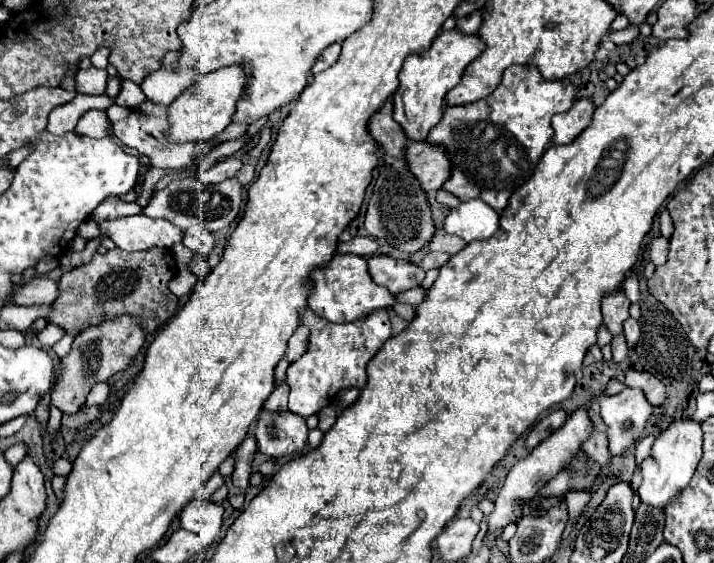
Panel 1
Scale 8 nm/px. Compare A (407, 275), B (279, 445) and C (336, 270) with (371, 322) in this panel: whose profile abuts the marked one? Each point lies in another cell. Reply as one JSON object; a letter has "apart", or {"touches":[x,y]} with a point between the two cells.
{"A":"apart","B":{"touches":[297,414]},"C":{"touches":[343,323]}}

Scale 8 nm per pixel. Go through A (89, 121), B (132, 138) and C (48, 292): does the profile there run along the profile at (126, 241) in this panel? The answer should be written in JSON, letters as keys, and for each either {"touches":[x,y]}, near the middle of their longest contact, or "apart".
{"A":"apart","B":"apart","C":"apart"}

